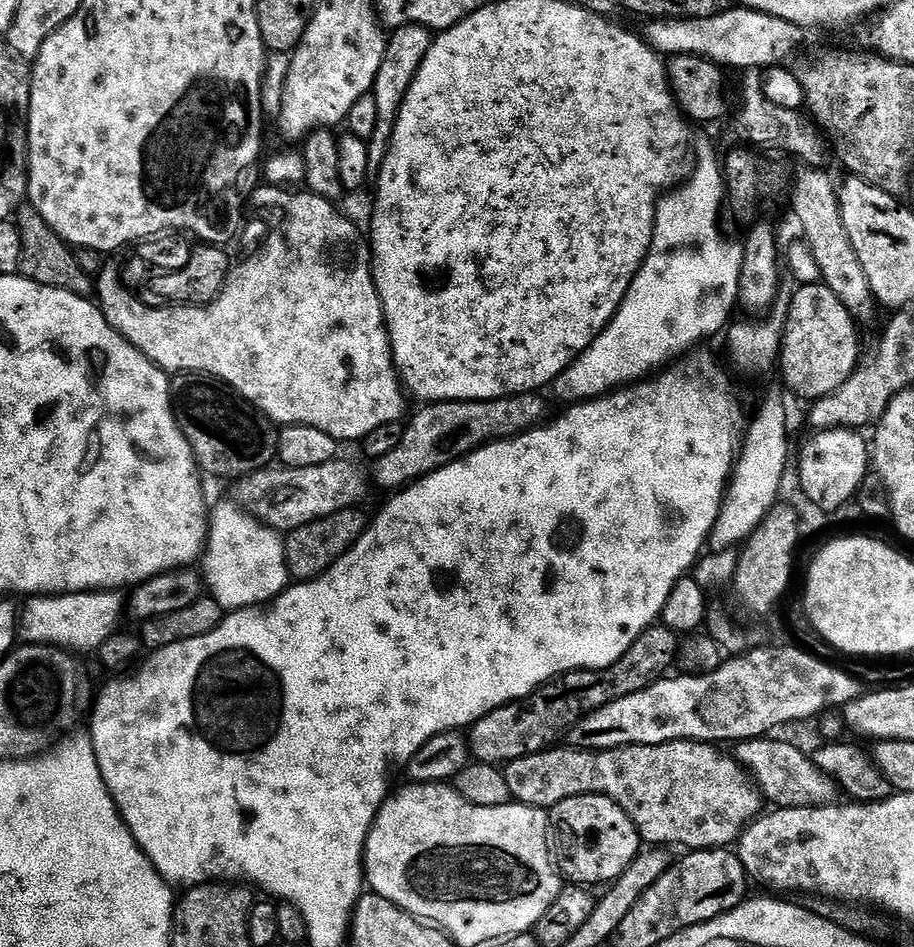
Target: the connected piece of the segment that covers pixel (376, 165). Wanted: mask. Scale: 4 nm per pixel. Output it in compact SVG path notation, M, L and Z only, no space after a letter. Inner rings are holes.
M408 24L395 29L387 39L387 50L384 52L383 62L379 66L378 74L375 75L375 82L372 84L370 93L377 103L377 125L374 126L374 132L368 141L369 165L367 172L369 177L374 178L379 175L382 162L388 153L389 140L393 136L401 104L413 84L417 70L429 52L433 39L431 29L425 28L421 24Z

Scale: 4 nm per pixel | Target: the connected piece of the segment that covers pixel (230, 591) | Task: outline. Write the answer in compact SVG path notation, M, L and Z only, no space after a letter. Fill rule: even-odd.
M221 499L220 503L211 509L208 539L202 557L202 565L204 564L202 572L206 577L207 591L210 593L211 599L216 600L218 606L224 608L225 613L237 612L239 608L263 606L268 601L276 599L290 584L288 563L284 557L285 537L275 528L269 528L261 520L257 520L235 499L232 500Z

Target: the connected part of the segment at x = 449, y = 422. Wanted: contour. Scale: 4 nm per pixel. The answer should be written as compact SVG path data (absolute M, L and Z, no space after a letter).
M505 398L496 400L445 400L425 403L410 420L396 446L382 455L372 473L373 481L390 491L401 489L406 485L426 476L462 456L466 456L474 449L492 439L507 439L508 424L512 424L512 412L508 412L508 402Z

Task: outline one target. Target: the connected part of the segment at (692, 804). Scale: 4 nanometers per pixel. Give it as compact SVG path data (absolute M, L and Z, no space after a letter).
M671 740L665 744L627 744L621 748L578 748L575 746L549 746L542 752L528 752L522 758L509 760L503 765L502 771L505 776L506 785L509 786L511 799L517 804L529 804L535 808L551 810L558 802L566 802L566 798L575 796L608 796L634 822L638 830L641 841L648 846L673 846L672 844L685 844L685 849L699 850L701 848L728 848L739 841L741 832L761 815L760 800L762 793L755 783L750 779L749 773L736 762L731 755L723 756L719 752L719 747L713 746L708 742L695 740Z

